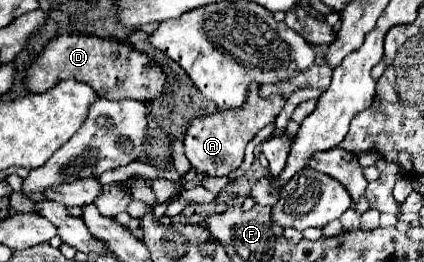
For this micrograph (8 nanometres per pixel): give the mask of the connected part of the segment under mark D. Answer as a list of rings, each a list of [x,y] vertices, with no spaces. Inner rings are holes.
[[[62,34],[50,40],[42,48],[38,58],[34,58],[26,66],[24,84],[30,92],[46,92],[54,88],[58,82],[68,78],[76,78],[78,82],[92,86],[92,90],[102,98],[108,100],[132,98],[140,102],[158,98],[166,82],[164,72],[146,54],[134,50],[130,44],[82,34]]]

